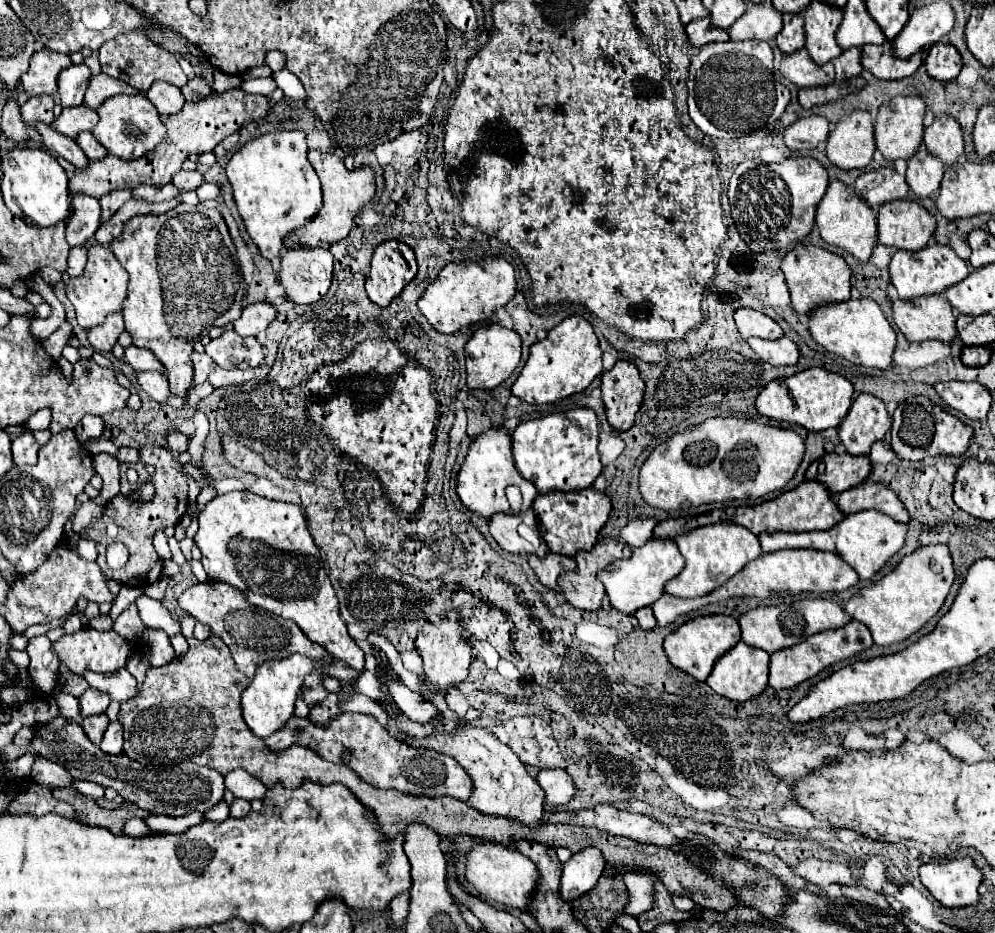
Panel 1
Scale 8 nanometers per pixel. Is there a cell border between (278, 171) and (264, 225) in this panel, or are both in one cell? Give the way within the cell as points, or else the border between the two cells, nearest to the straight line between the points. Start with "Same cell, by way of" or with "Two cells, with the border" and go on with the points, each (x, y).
Same cell, by way of (270, 209)

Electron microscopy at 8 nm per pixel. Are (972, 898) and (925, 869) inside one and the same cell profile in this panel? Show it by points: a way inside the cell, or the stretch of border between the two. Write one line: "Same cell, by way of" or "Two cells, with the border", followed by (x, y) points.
Same cell, by way of (953, 885)

